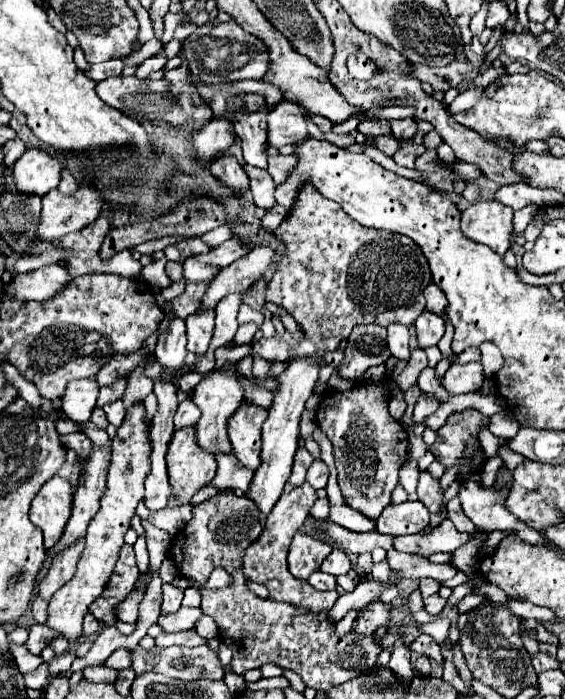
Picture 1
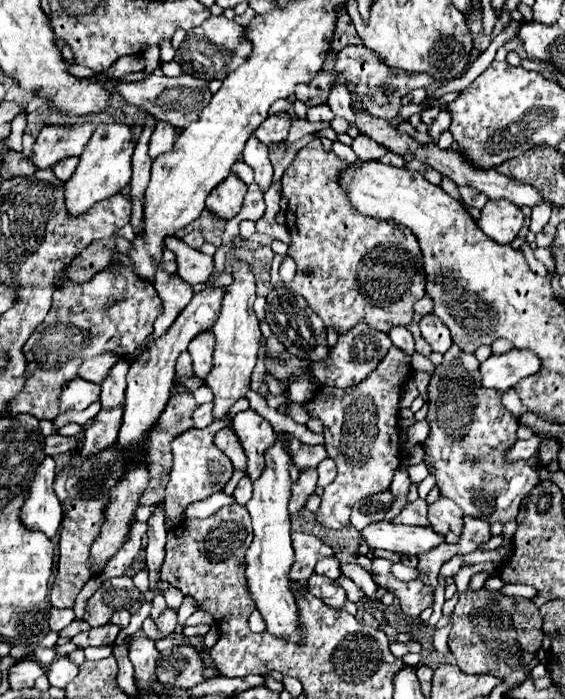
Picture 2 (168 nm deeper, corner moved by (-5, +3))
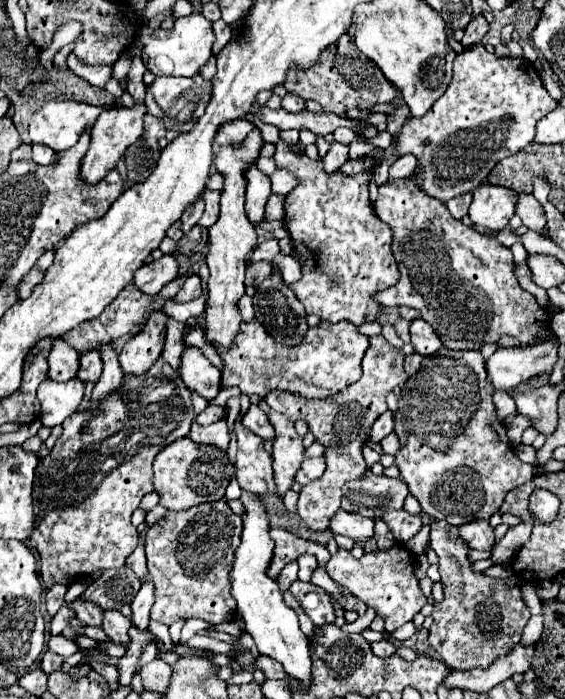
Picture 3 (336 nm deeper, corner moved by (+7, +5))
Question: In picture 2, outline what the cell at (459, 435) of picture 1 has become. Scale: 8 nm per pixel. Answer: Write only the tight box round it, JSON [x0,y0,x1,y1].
[424,345,542,523]

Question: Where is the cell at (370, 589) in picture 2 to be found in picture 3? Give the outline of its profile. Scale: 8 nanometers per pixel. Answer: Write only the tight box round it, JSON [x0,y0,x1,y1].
[268,529,330,579]

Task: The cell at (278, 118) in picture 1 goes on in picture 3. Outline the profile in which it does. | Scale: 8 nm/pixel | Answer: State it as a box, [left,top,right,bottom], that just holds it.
[216,119,256,147]

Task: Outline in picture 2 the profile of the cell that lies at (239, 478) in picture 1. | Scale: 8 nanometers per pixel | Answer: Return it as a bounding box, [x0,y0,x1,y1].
[214,427,246,471]

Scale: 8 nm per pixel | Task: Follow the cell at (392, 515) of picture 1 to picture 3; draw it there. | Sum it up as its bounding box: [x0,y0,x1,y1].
[382,509,422,541]

